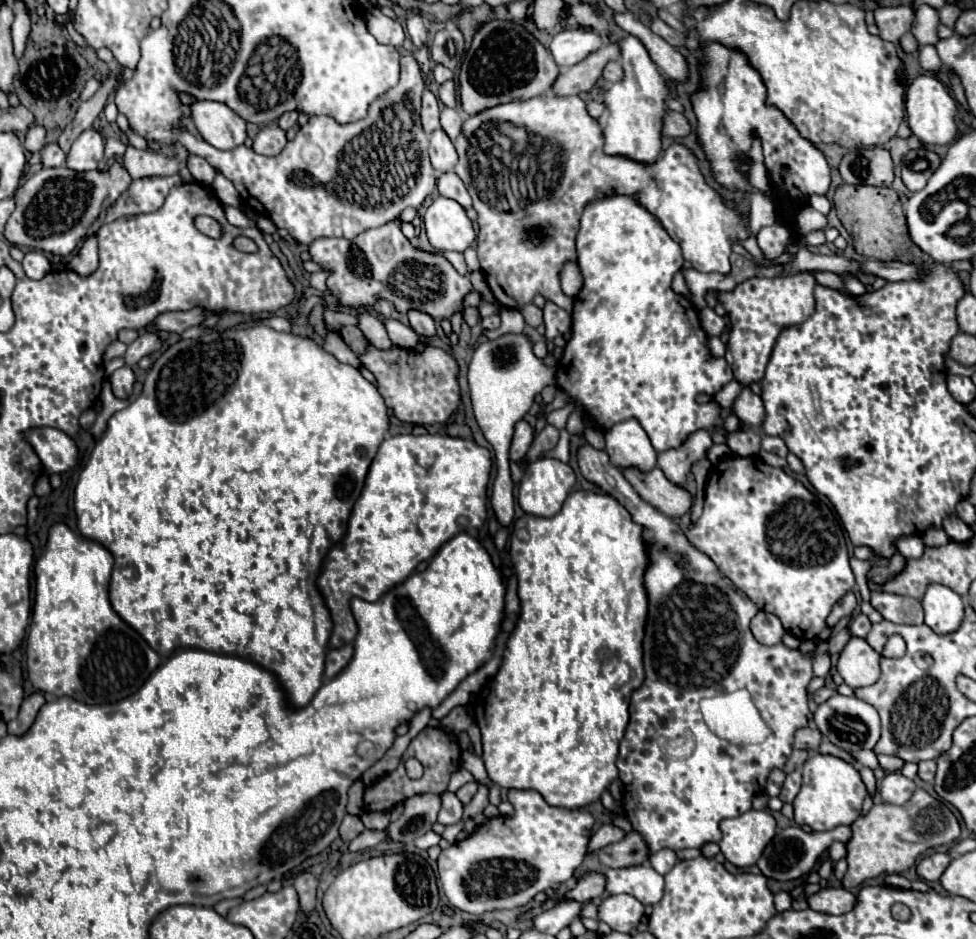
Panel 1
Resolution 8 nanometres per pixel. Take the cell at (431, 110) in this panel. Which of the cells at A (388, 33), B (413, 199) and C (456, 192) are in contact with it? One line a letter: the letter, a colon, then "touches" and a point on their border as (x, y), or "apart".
A: apart
B: touches (420, 112)
C: apart

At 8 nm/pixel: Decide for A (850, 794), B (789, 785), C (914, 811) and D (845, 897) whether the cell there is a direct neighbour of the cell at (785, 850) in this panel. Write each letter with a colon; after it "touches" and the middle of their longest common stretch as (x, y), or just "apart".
A: touches (831, 829)
B: apart
C: touches (851, 833)
D: apart

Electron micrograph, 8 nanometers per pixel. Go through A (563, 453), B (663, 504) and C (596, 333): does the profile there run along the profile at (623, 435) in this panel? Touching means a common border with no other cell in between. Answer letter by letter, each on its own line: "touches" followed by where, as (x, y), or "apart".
A: apart
B: touches (638, 470)
C: touches (642, 429)

